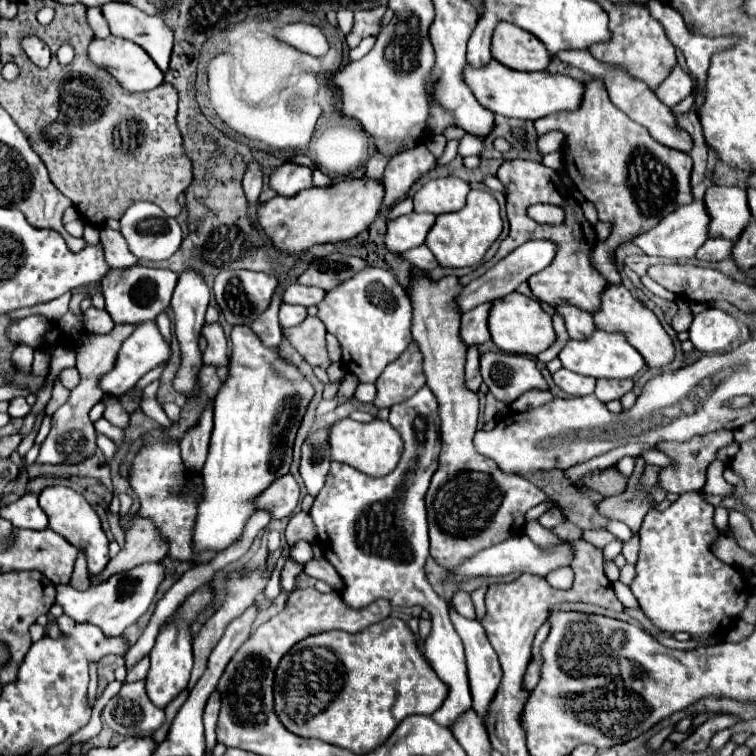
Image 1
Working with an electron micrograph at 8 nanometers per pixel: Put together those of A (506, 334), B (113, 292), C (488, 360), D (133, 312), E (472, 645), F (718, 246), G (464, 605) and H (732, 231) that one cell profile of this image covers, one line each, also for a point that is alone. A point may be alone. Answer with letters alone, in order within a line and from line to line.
A
B D
C
E
F
G
H

